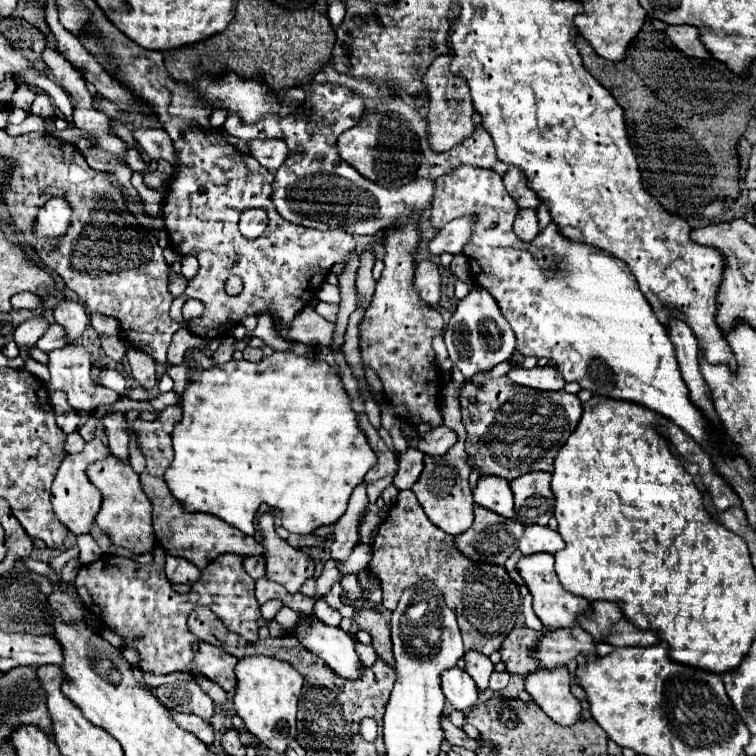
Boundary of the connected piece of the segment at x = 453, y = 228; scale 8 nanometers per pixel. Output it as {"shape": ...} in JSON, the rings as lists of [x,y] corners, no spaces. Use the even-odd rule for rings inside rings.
{"shape":[[[458,216],[456,220],[452,220],[444,228],[440,228],[440,232],[432,238],[432,242],[428,246],[430,252],[436,256],[442,252],[452,252],[452,254],[462,252],[464,244],[472,236],[474,226],[476,226],[474,216]]]}

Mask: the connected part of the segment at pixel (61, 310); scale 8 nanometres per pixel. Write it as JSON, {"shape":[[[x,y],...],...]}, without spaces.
{"shape":[[[62,298],[62,302],[54,308],[54,318],[66,330],[68,342],[78,340],[88,326],[88,314],[84,304],[68,298]]]}

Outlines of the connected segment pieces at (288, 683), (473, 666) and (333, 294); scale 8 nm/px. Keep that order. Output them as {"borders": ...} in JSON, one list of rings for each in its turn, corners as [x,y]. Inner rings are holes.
{"borders":[[[[246,656],[236,664],[236,680],[236,714],[244,720],[246,728],[258,738],[260,744],[274,750],[276,754],[284,754],[288,742],[296,736],[296,706],[304,678],[288,662],[270,656]]],[[[468,650],[464,654],[464,660],[466,660],[466,672],[474,678],[476,686],[480,690],[486,690],[488,688],[488,678],[494,670],[494,664],[490,662],[488,656],[484,656],[482,652],[476,652],[476,650]]],[[[324,282],[324,284],[318,288],[316,296],[318,296],[318,300],[324,300],[324,302],[336,302],[336,304],[340,302],[338,286],[332,286],[332,284],[328,284],[328,282]]]]}

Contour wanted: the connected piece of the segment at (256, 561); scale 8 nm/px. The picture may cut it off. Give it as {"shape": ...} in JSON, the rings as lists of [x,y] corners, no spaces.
{"shape":[[[246,556],[246,558],[244,558],[244,568],[246,568],[246,572],[248,572],[254,580],[258,580],[258,578],[264,576],[264,566],[266,566],[264,556]]]}

